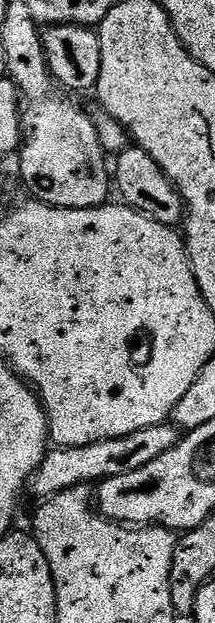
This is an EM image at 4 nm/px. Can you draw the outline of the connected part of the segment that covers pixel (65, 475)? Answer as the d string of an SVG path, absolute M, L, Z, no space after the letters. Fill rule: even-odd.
M172 422L143 426L143 430L135 430L135 434L127 434L110 440L100 440L87 446L78 448L58 448L46 451L43 462L31 477L31 492L40 498L48 498L59 494L67 488L89 486L94 482L109 480L119 474L131 474L147 462L155 462L159 454L167 454L167 450L174 448L181 441L182 429Z

